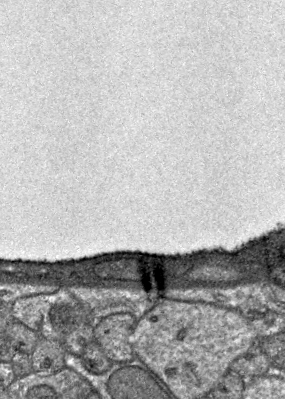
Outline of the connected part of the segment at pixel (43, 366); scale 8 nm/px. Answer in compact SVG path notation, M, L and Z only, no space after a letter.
M41 338L31 357L33 372L38 374L53 374L65 368L64 356L66 349L63 342Z

